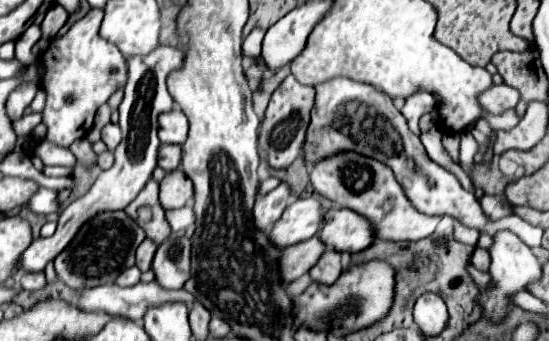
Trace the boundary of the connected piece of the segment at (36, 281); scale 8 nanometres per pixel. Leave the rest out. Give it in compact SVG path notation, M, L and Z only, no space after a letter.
M24 272L20 278L20 284L24 290L40 290L42 286L46 286L44 272Z

